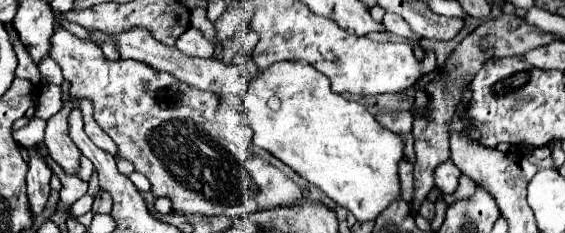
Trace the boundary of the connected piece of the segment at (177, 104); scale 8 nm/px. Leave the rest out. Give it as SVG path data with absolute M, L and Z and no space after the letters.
M56 29L56 35L52 35L50 57L62 67L64 79L72 83L72 99L86 97L92 101L96 123L106 131L106 135L110 135L110 139L118 147L116 159L130 161L134 169L150 181L150 191L154 197L172 199L174 213L240 217L252 211L260 211L264 207L292 205L302 197L298 185L290 181L280 169L276 169L262 157L254 155L252 151L238 149L234 143L218 137L216 127L212 127L220 103L216 93L188 87L186 83L180 83L176 77L160 73L142 61L108 61L102 55L102 49L96 47L96 43L86 43L66 29Z

